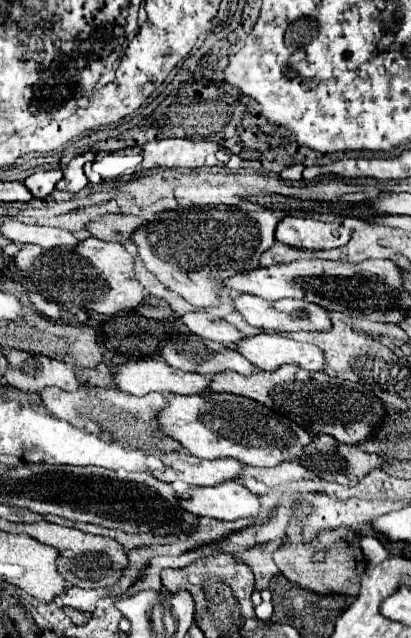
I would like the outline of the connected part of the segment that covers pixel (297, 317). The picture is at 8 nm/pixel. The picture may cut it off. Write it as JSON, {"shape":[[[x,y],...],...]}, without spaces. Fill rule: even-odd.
{"shape":[[[239,295],[235,299],[237,311],[245,317],[245,321],[253,327],[261,327],[267,331],[279,331],[279,333],[289,333],[289,331],[331,331],[331,319],[329,313],[307,301],[297,301],[297,299],[281,299],[281,301],[265,301],[255,295]]]}

